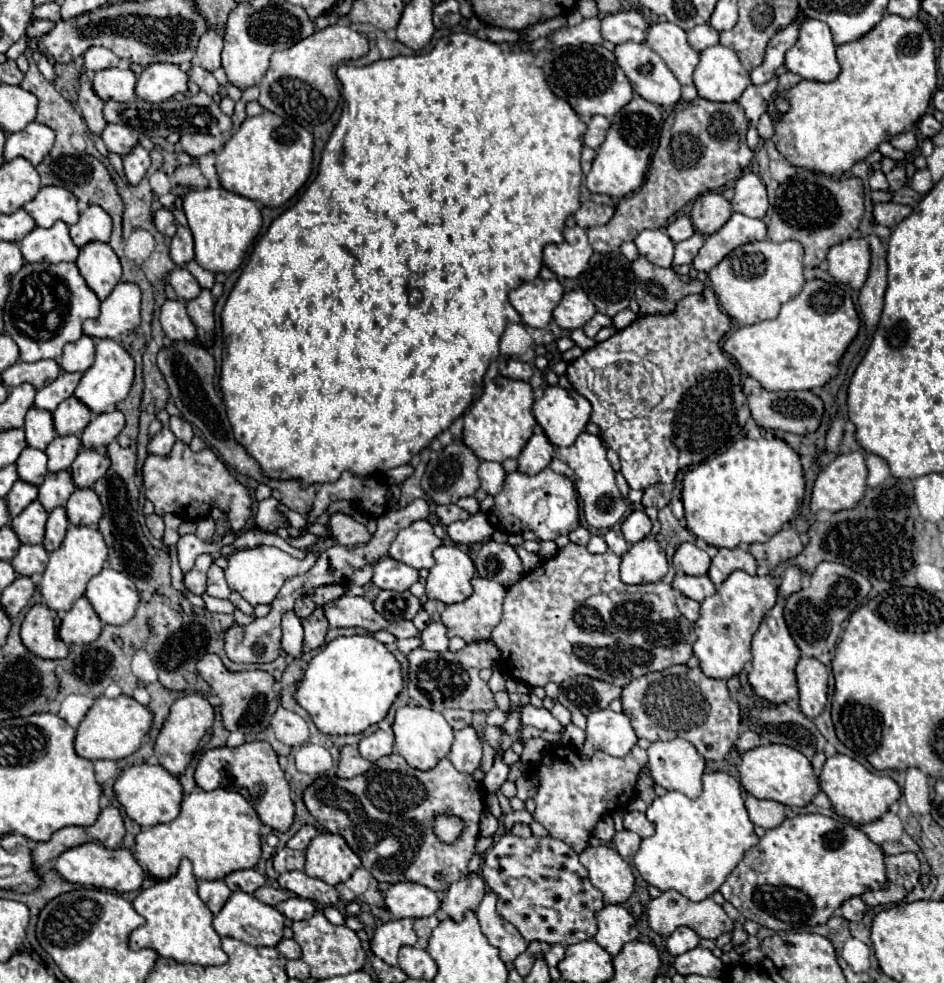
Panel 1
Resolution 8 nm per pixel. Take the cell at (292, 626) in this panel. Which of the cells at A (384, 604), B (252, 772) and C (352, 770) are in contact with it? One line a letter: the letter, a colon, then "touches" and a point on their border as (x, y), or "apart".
A: apart
B: apart
C: apart

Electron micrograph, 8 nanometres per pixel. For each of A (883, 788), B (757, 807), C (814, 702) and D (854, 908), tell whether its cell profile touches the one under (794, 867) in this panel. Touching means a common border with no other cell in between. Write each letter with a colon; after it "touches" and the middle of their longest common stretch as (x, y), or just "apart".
A: touches (853, 822)
B: touches (778, 825)
C: apart
D: touches (845, 900)

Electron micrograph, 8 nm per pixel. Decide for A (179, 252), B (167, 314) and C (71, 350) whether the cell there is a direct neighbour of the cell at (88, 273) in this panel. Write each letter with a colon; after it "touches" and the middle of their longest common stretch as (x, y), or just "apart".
A: apart
B: apart
C: apart

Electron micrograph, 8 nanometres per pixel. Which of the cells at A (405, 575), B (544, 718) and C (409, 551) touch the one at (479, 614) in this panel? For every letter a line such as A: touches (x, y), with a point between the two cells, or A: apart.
A: apart
B: apart
C: apart

